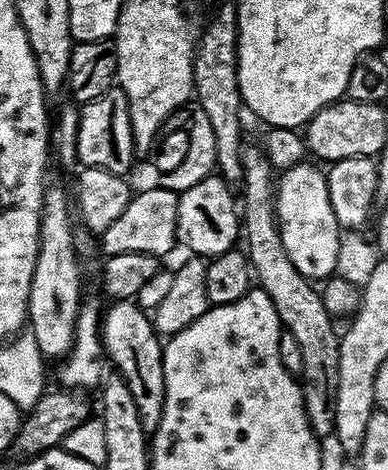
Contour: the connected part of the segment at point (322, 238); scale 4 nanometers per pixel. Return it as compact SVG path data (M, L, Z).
M304 161L278 176L275 188L275 215L279 219L281 245L289 253L289 261L297 265L297 273L312 281L326 281L336 274L341 228L329 205L327 176Z

